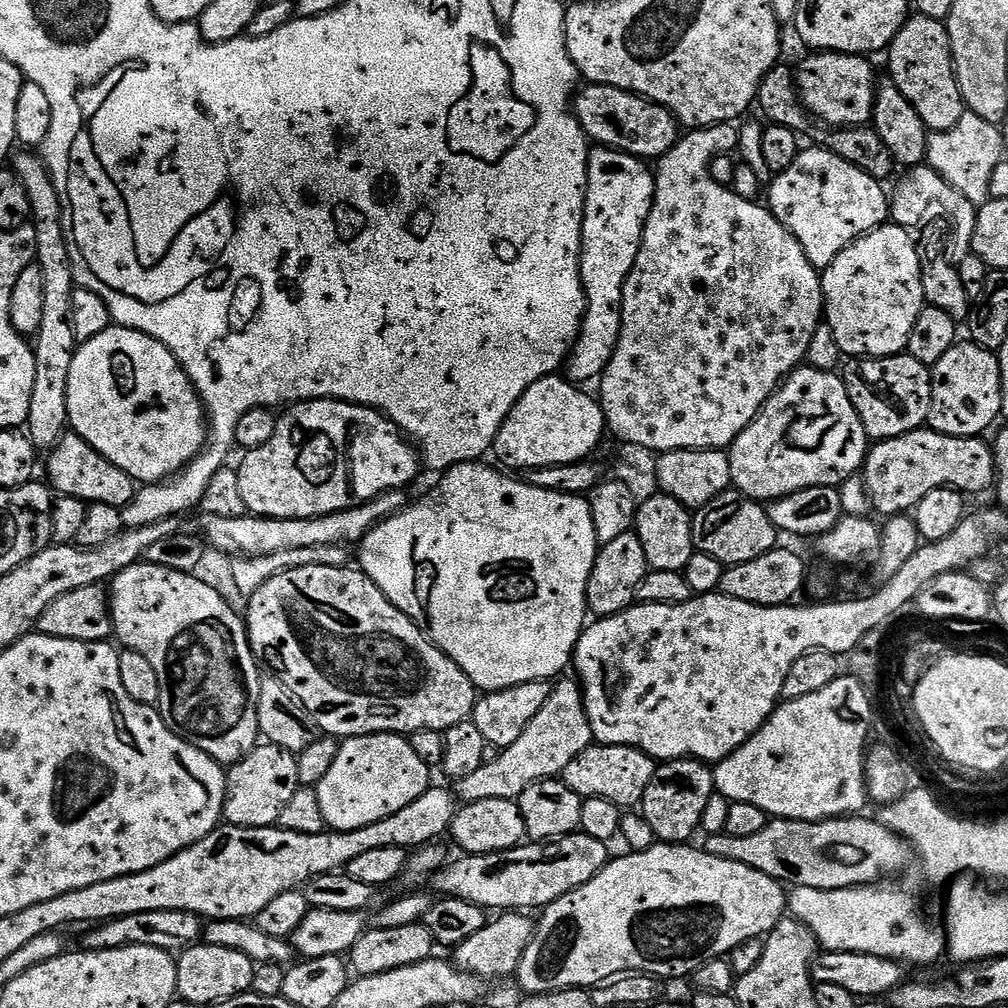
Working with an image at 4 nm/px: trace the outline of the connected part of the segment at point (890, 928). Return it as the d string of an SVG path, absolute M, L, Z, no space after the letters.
M865 886L863 888L843 888L827 892L813 888L793 887L786 896L786 908L791 919L805 924L816 939L817 945L830 952L861 952L874 954L886 960L908 964L932 964L946 952L946 937L939 927L931 928L920 917L920 908L908 892L900 888L880 888L884 886Z

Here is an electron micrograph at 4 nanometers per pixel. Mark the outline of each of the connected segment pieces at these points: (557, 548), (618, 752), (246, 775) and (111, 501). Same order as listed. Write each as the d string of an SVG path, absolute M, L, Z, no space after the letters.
M484 462L459 464L448 469L417 504L416 501L409 503L408 507L398 514L386 518L381 524L374 525L358 545L360 571L367 574L374 582L374 586L378 586L382 594L386 594L390 603L411 618L428 639L438 645L468 675L472 685L484 694L535 680L551 681L563 673L560 671L567 664L569 667L573 663L576 643L579 642L580 633L586 627L586 619L584 620L588 612L586 586L590 570L594 570L598 551L591 507L584 496L571 496L554 490L538 490L538 486L530 486L523 478L516 477L515 480L512 477L515 475L500 472L487 468Z
M593 743L566 766L562 779L567 788L582 798L606 798L606 802L614 802L622 810L632 810L644 799L657 767L657 761L637 748Z
M267 742L257 743L256 749L246 754L237 764L227 769L224 795L224 824L239 828L270 828L279 821L290 798L302 787L298 778L297 753L282 750Z
M65 434L47 453L47 483L60 496L73 496L88 504L105 504L115 508L125 508L132 503L138 491L137 481L127 476L118 466L114 466L98 450L94 450L82 437Z

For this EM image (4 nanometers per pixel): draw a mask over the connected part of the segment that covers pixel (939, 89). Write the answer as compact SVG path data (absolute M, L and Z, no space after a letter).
M909 15L908 21L898 30L892 44L886 50L891 83L906 94L906 98L918 110L922 122L932 132L945 132L964 117L964 99L956 81L956 67L952 64L952 43L945 21Z

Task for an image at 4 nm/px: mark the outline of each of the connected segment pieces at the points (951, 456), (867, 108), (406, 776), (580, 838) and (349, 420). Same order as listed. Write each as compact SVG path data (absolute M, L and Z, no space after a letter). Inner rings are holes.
M925 426L916 429L914 432L907 432L898 438L890 438L889 440L881 440L873 443L868 449L868 458L864 462L862 469L862 479L864 482L865 490L868 494L868 500L871 507L877 512L881 512L881 517L887 518L890 516L898 516L901 514L908 514L915 509L918 502L922 502L922 498L926 498L926 494L930 494L930 490L938 490L939 488L955 488L957 492L971 494L971 492L984 492L993 487L996 483L996 459L992 453L992 444L984 438L977 438L975 436L947 436L941 432L933 432L931 428Z
M813 51L800 65L795 65L796 90L804 111L816 116L832 130L863 128L871 125L878 79L867 55L852 56L848 52Z
M377 734L345 739L338 750L338 758L334 758L334 766L330 766L326 778L315 785L324 823L337 832L349 832L370 826L370 822L382 822L382 818L398 814L402 806L410 806L410 802L428 791L428 775L428 764L414 754L414 746L410 746L403 735Z
M577 830L571 836L547 842L525 842L519 848L505 852L461 855L461 860L453 864L451 861L431 877L430 884L445 897L453 896L485 910L543 910L558 898L578 890L578 886L590 882L590 878L601 872L610 859L608 848L605 841L590 838L585 832Z
M302 400L291 406L285 407L279 413L274 438L266 442L266 446L258 446L258 450L244 452L244 461L238 466L237 480L238 490L241 491L242 501L244 501L247 511L254 516L269 516L270 518L282 518L283 520L301 520L302 518L315 518L341 512L347 508L353 508L359 504L364 504L368 500L378 498L378 494L389 492L395 488L407 489L408 483L422 472L422 461L417 449L406 439L403 432L396 427L393 420L389 420L383 412L378 412L374 408L367 408L361 404L351 404L345 400Z

